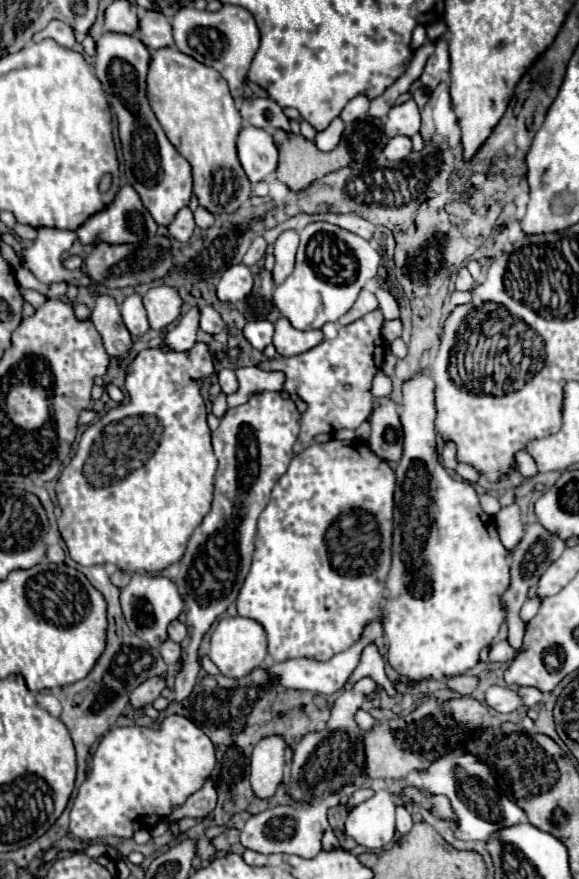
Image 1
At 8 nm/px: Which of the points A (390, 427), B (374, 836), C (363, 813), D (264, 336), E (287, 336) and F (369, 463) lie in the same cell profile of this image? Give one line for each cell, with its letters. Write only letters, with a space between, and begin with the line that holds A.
A
B C
D
E
F

